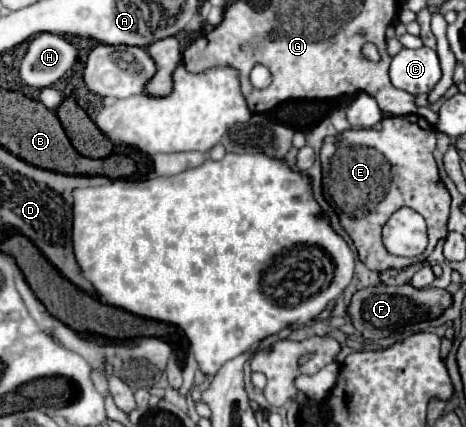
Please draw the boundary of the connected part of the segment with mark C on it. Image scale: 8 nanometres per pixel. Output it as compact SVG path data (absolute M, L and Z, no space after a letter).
M402 49L390 63L390 81L394 87L412 95L428 93L442 77L440 61L434 49Z

